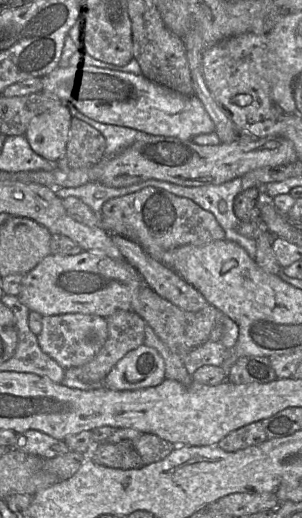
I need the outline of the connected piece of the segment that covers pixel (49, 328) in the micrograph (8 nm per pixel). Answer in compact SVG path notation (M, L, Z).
M66 313L42 317L42 329L37 335L41 350L64 369L80 367L92 360L108 338L106 318L84 313Z

